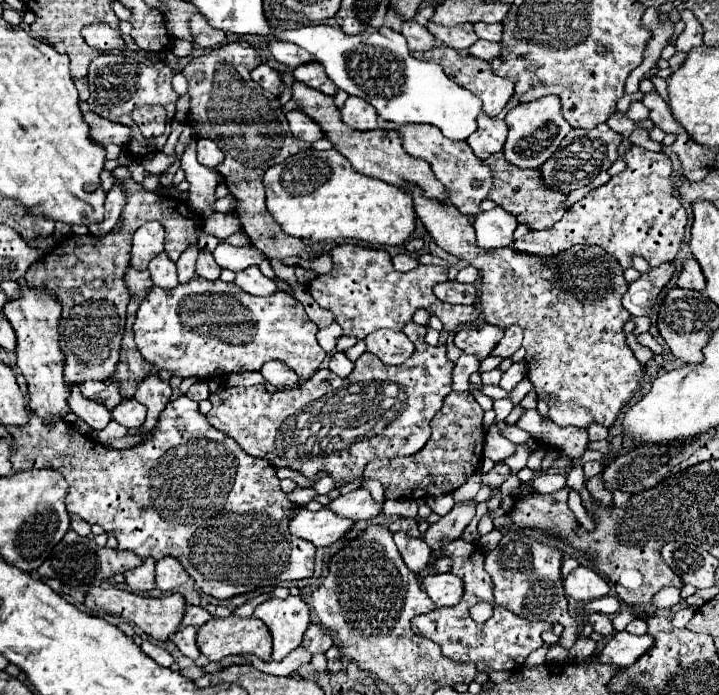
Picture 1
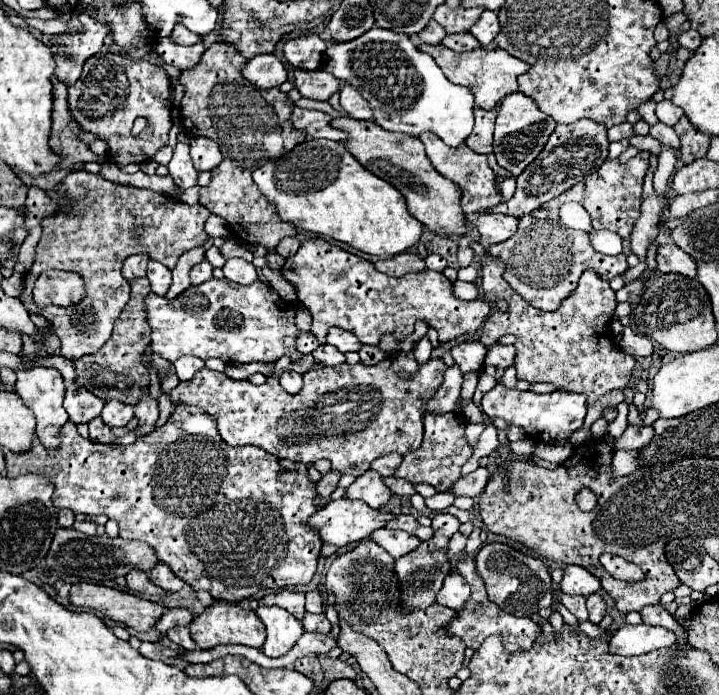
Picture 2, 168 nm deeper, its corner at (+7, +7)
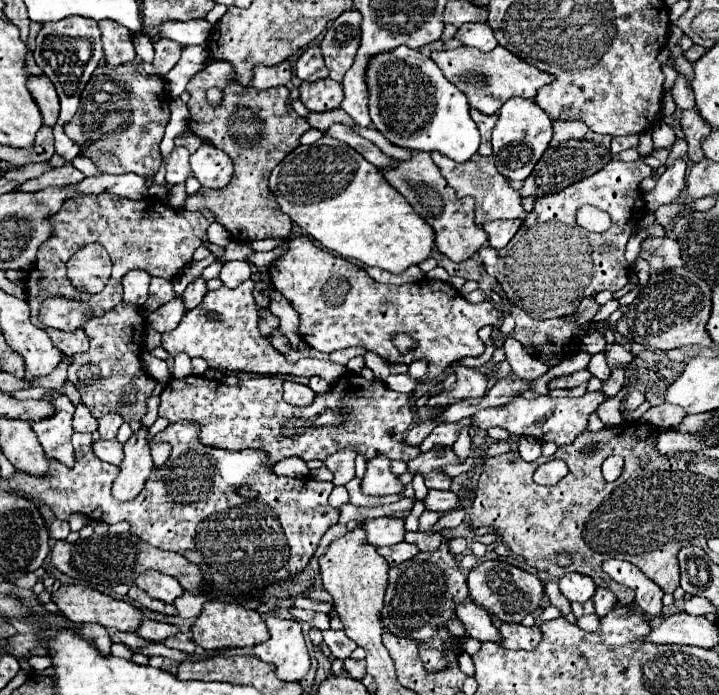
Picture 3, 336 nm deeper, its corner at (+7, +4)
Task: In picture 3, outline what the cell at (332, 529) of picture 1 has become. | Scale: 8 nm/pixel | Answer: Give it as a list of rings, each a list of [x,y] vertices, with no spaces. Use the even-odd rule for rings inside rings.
[[[380,516],[374,520],[362,520],[362,530],[366,532],[366,542],[372,546],[394,546],[404,540],[404,520]]]

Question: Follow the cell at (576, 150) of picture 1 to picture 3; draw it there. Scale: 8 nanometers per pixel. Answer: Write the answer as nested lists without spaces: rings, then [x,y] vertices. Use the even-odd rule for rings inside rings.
[[[556,120],[554,122],[554,138],[548,144],[546,152],[542,154],[542,158],[538,160],[532,174],[524,180],[520,194],[522,196],[534,196],[534,198],[550,196],[554,192],[568,188],[570,184],[576,184],[578,180],[584,180],[584,178],[596,174],[610,160],[612,160],[612,156],[610,156],[610,136],[602,136],[602,134],[592,132],[580,120],[574,120],[574,122]]]

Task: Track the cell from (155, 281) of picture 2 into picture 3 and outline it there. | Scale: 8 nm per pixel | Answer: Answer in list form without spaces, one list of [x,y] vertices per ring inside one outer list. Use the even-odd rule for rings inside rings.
[[[154,276],[152,282],[150,282],[150,296],[146,300],[146,312],[154,312],[156,308],[160,308],[162,304],[166,304],[168,300],[172,300],[176,294],[174,294],[174,288],[172,288],[172,282],[166,280],[166,278],[158,278]]]

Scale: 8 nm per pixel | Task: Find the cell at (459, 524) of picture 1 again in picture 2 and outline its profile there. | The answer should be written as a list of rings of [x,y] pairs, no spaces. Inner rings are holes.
[[[438,513],[432,519],[432,529],[434,529],[434,537],[430,541],[420,543],[414,551],[410,551],[408,555],[396,559],[394,563],[394,571],[398,575],[398,591],[400,591],[400,607],[402,613],[412,613],[416,609],[426,609],[430,605],[436,603],[436,595],[442,589],[444,577],[452,571],[452,565],[446,557],[448,551],[448,541],[450,537],[460,529],[460,523],[454,515],[450,513]]]

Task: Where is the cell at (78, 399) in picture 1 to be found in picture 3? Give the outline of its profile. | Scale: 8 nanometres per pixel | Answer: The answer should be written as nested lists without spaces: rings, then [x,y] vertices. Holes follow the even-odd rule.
[[[114,438],[114,440],[98,440],[94,442],[94,454],[110,464],[120,464],[122,462],[122,444]]]

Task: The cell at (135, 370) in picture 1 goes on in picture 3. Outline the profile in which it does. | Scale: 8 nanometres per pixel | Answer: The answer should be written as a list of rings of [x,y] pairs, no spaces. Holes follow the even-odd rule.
[[[118,304],[102,318],[94,316],[84,326],[90,338],[90,350],[74,354],[68,366],[68,380],[78,388],[82,402],[90,408],[92,416],[100,418],[108,412],[118,412],[126,422],[142,420],[146,416],[146,400],[152,396],[156,382],[144,372],[140,364],[142,340],[146,332],[146,320],[142,310],[134,304]]]

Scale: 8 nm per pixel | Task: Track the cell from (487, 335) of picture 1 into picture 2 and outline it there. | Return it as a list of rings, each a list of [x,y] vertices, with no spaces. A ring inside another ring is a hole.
[[[468,341],[468,343],[460,343],[456,345],[452,351],[452,357],[456,361],[456,365],[460,367],[462,375],[466,373],[478,373],[484,367],[484,355],[486,355],[486,347],[478,341]]]

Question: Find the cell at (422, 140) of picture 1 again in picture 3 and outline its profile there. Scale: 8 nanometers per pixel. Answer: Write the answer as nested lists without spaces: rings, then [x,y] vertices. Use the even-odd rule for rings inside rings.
[[[432,152],[432,160],[440,168],[442,176],[446,182],[456,190],[456,194],[462,196],[472,196],[476,200],[476,224],[482,226],[484,222],[490,220],[510,220],[510,218],[522,218],[522,198],[518,190],[512,190],[506,184],[506,178],[496,170],[494,158],[492,156],[478,156],[474,154],[470,160],[458,164],[450,160],[448,156],[442,156],[440,152]]]

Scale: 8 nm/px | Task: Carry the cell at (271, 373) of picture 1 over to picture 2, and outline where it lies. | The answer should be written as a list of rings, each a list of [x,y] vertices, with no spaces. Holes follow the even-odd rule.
[[[296,371],[284,373],[284,375],[280,377],[280,383],[282,383],[282,387],[284,387],[286,393],[290,393],[290,395],[300,393],[300,389],[302,389],[302,375],[298,375]]]

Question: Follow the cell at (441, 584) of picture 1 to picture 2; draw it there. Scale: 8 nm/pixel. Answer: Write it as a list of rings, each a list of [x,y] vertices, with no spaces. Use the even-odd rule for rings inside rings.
[[[452,571],[446,577],[442,591],[438,593],[438,603],[446,605],[454,611],[462,611],[468,599],[470,599],[470,585],[456,571]]]

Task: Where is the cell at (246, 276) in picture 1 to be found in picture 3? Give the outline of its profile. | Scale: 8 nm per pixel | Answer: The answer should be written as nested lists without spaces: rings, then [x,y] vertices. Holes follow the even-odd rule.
[[[234,260],[234,262],[224,262],[222,272],[220,272],[220,280],[222,280],[224,286],[228,286],[228,288],[240,286],[240,284],[246,282],[250,276],[252,276],[250,264],[248,264],[248,262],[238,262],[238,260]]]

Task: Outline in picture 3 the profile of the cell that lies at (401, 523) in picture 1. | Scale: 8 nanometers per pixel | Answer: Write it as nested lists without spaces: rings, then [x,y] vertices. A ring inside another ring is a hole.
[[[406,532],[404,540],[416,544],[416,546],[418,546],[420,550],[424,550],[424,552],[434,552],[434,550],[438,550],[438,546],[440,546],[440,542],[442,542],[442,534],[440,534],[440,532],[434,532],[434,534]]]

